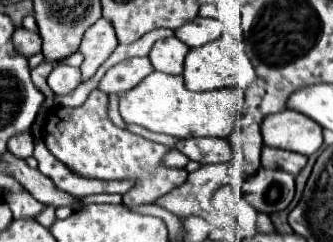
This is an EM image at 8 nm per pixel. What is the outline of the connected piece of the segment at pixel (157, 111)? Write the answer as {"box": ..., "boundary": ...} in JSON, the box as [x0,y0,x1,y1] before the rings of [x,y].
{"box":[119,71,243,139],"boundary":[[[153,71],[137,87],[119,97],[119,113],[125,123],[145,127],[153,133],[165,133],[177,139],[229,137],[237,125],[241,109],[243,109],[241,89],[229,87],[195,93],[185,89],[181,75],[167,75],[159,71]]]}

